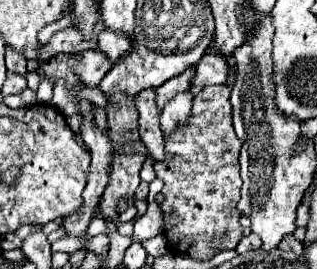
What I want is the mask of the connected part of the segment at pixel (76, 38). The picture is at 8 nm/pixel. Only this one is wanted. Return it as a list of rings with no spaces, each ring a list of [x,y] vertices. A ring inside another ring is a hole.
[[[98,19],[98,25],[90,39],[84,39],[78,29],[64,29],[52,35],[52,39],[46,43],[46,53],[42,53],[42,59],[50,59],[56,53],[82,53],[86,49],[94,49],[98,43],[98,33],[104,29],[102,19]]]

